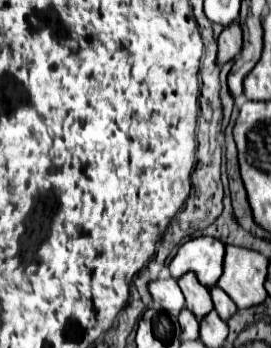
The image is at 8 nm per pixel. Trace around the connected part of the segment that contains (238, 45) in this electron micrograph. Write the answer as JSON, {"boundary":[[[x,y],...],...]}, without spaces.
{"boundary":[[[232,23],[218,37],[218,59],[216,59],[216,63],[222,67],[222,65],[234,61],[234,57],[240,53],[240,49],[242,49],[242,29],[238,23]]]}

